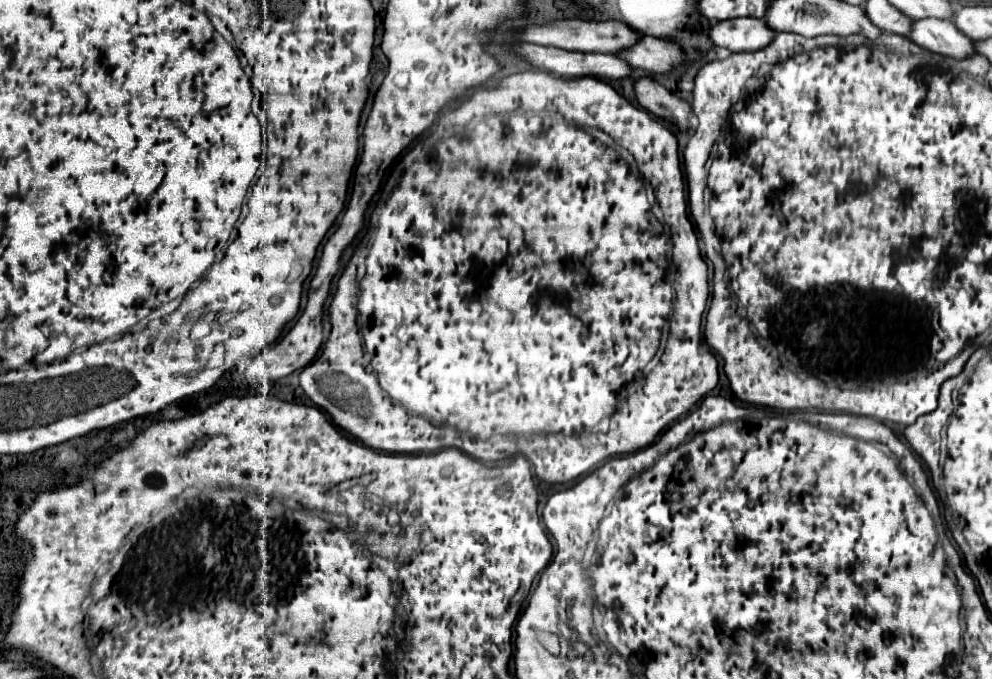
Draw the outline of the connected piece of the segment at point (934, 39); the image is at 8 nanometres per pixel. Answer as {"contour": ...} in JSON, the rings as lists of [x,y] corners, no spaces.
{"contour":[[[923,18],[915,20],[911,24],[911,32],[907,36],[911,42],[943,54],[943,56],[971,56],[975,54],[973,50],[973,40],[963,36],[951,20],[939,20],[939,18]]]}

